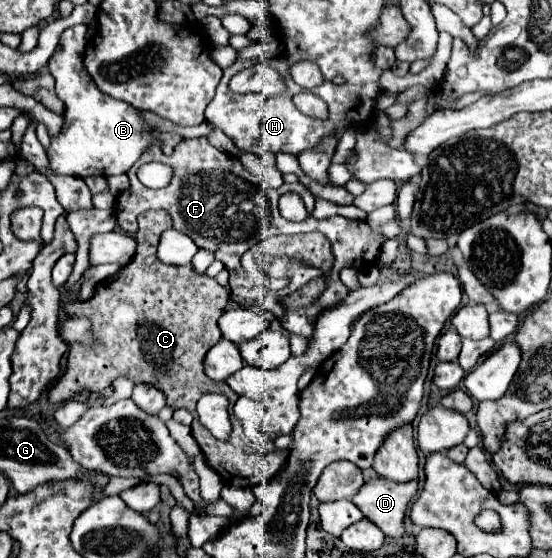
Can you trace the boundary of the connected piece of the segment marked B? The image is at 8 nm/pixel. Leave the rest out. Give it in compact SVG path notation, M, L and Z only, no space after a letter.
M74 25L66 29L60 37L62 51L54 53L48 61L48 69L54 75L55 92L64 95L66 113L64 113L64 127L58 137L52 139L48 147L50 169L58 175L76 175L76 177L90 177L90 175L120 175L126 173L138 157L148 151L154 143L162 145L164 155L170 155L174 147L184 139L176 133L162 133L154 125L146 123L138 109L126 101L118 101L94 85L86 69L82 67L82 53L86 49L86 25Z

